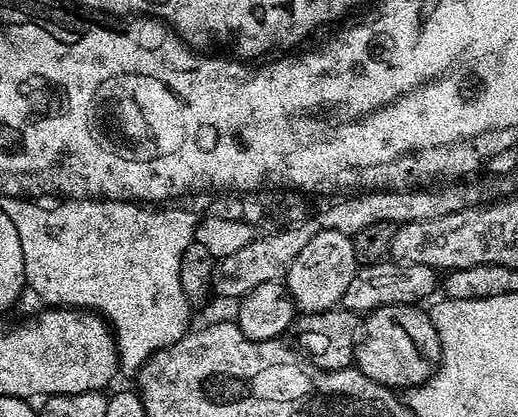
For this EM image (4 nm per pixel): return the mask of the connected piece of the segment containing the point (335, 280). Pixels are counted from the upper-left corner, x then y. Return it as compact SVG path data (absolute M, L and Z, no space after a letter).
M320 231L311 237L311 241L299 249L287 276L287 286L298 312L334 310L340 304L343 293L347 293L347 285L351 285L351 277L355 277L358 266L350 236L334 231Z

